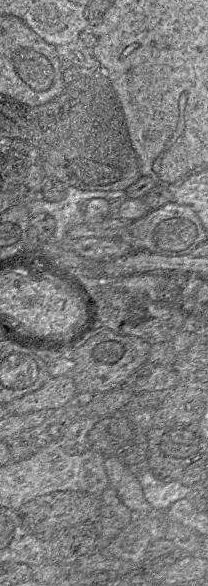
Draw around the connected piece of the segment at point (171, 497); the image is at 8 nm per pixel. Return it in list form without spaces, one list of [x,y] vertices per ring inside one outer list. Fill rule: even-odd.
[[[148,469],[137,474],[146,501],[156,512],[165,512],[173,503],[189,498],[191,487],[179,480],[163,482],[157,479]]]

